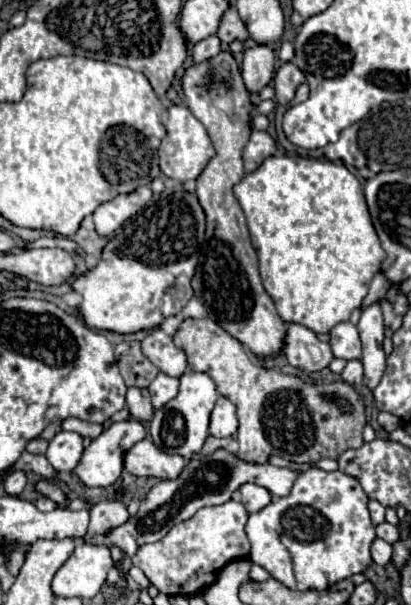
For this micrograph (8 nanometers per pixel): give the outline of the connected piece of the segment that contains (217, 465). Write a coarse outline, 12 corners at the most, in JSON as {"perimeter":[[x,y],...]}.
{"perimeter":[[197,454],[143,498],[135,518],[95,544],[133,556],[245,482],[287,496],[299,474]]}

